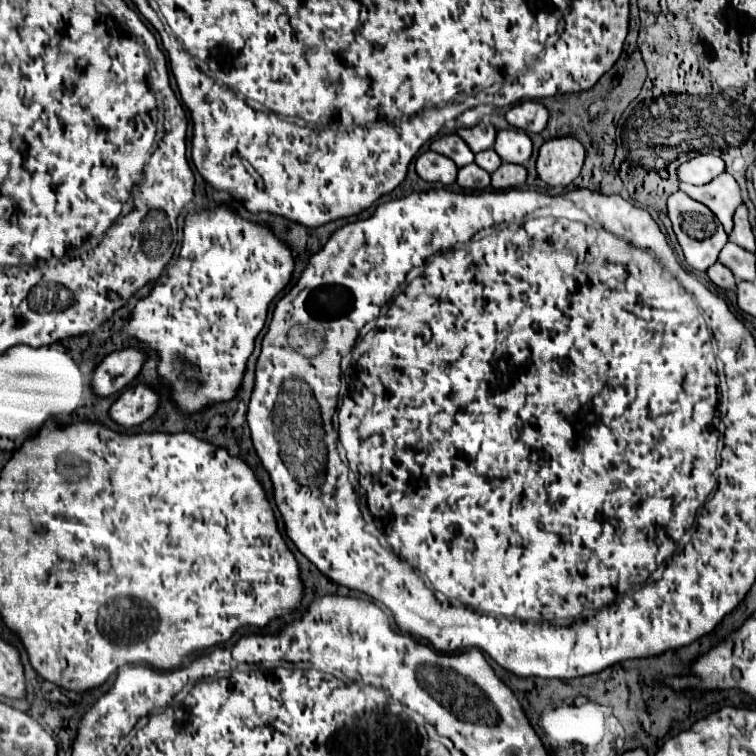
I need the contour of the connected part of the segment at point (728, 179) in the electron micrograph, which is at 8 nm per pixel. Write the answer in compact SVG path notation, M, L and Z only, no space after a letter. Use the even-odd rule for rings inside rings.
M724 171L720 177L712 179L712 183L706 183L700 187L680 183L680 189L692 199L704 203L710 211L714 211L718 221L724 225L726 233L732 231L732 215L734 215L734 209L742 205L742 197L740 197L740 187L730 173Z

